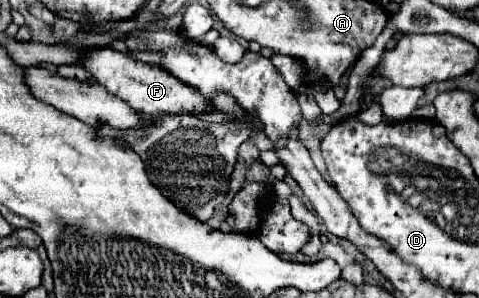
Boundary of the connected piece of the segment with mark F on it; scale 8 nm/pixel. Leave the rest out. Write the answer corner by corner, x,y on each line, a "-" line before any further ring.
92,49
84,61
84,67
94,75
96,81
100,81
110,93
124,97
124,101
128,105
132,105
132,109
146,113
146,115
180,115
180,113
212,113
214,107
212,103
204,101
204,95
198,89
192,89
190,85
184,85
180,79
172,77
172,73
168,73
162,67
156,65
148,65
142,61
136,61
130,55
118,53
114,49

